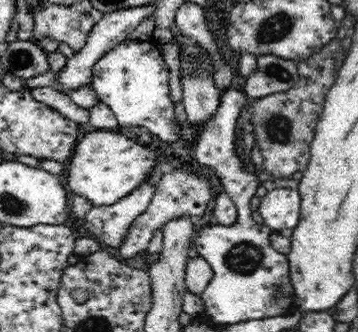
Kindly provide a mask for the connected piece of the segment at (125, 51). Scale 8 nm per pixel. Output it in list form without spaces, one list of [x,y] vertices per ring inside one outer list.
[[[128,36],[114,50],[108,51],[98,59],[98,62],[95,64],[92,88],[94,93],[96,93],[96,97],[98,97],[98,102],[104,103],[112,109],[123,128],[129,125],[146,128],[151,134],[155,134],[164,142],[179,142],[180,138],[184,138],[184,136],[191,141],[192,130],[188,128],[187,124],[179,129],[174,119],[175,107],[172,105],[172,101],[169,100],[168,62],[164,61],[160,53],[160,47],[160,44],[153,36],[149,38],[130,38]]]

